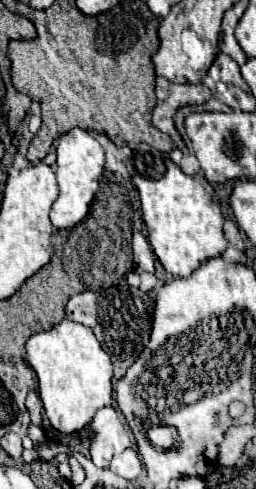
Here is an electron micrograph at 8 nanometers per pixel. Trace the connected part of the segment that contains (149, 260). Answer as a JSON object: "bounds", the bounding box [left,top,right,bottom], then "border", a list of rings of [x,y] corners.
{"bounds":[132,232,154,274],"border":[[[134,232],[132,248],[134,248],[136,272],[138,274],[142,274],[142,272],[154,272],[154,254],[152,254],[152,248],[150,248],[150,244],[144,238],[142,232]]]}

